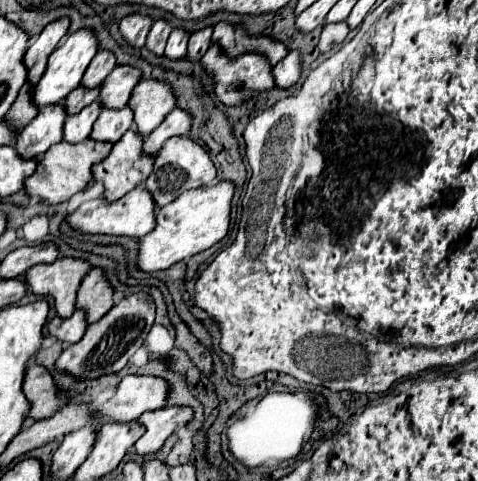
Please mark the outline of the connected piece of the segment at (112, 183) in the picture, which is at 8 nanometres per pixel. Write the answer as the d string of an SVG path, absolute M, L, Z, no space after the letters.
M129 130L117 144L113 144L109 156L91 168L93 180L105 186L103 198L107 202L123 198L127 192L143 184L143 180L149 176L153 168L153 156L145 156L141 152L141 146L141 136Z

